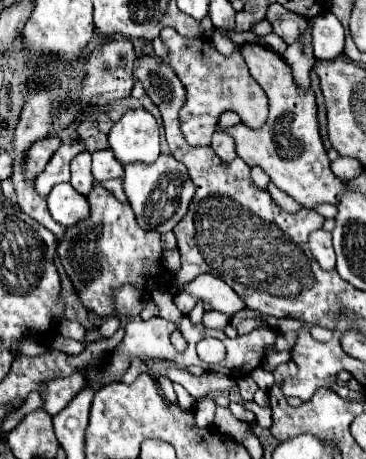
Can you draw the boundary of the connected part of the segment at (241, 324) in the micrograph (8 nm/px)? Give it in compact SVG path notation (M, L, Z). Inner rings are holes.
M233 317L233 319L231 319L231 325L237 329L239 335L247 335L247 333L251 333L253 329L263 327L265 321L261 321L261 319L241 319L241 317Z

